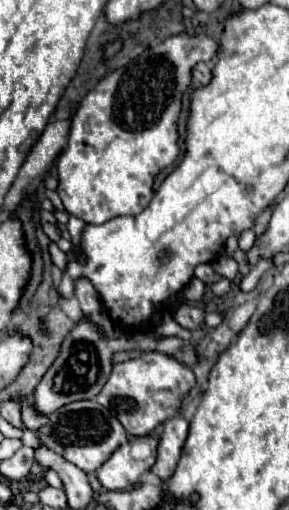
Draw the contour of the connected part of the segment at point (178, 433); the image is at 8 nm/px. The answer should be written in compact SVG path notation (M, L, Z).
M173 416L163 422L163 434L157 448L157 462L151 468L151 472L159 476L163 482L175 472L181 448L187 440L187 432L189 432L189 422L183 416Z

